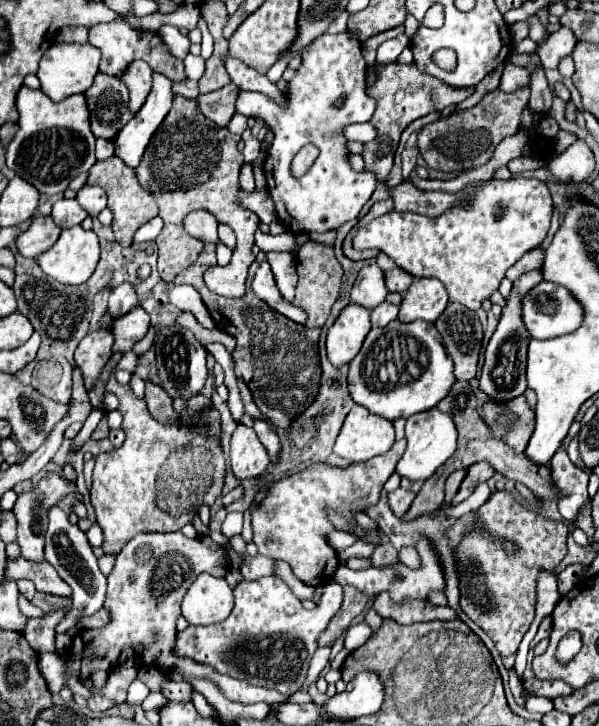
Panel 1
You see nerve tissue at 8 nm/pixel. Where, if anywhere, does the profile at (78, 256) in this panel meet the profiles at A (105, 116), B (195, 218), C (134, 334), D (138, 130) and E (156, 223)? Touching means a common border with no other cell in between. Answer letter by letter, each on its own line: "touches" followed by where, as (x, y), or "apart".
A: apart
B: apart
C: apart
D: apart
E: apart

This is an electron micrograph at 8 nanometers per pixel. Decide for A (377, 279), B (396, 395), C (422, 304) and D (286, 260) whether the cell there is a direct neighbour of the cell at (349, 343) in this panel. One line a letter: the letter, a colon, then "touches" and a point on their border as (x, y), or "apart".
A: touches (361, 305)
B: touches (361, 345)
C: apart
D: apart

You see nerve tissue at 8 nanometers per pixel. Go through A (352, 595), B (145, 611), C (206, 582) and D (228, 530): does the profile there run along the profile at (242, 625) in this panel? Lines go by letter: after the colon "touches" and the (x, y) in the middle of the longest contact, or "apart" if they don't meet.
A: touches (333, 616)
B: touches (224, 673)
C: touches (219, 621)
D: apart

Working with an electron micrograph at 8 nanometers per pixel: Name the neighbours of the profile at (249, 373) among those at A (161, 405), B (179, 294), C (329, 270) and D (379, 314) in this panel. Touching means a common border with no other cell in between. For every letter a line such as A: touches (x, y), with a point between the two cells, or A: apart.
A: apart
B: touches (201, 299)
C: touches (312, 327)
D: apart

